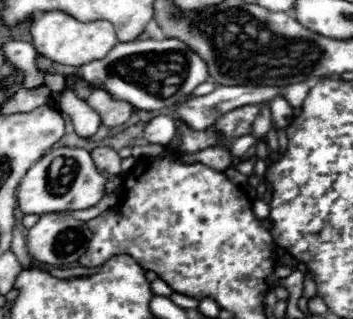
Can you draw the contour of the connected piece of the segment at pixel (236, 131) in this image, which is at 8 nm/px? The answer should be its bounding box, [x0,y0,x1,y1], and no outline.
[216,106,258,138]

